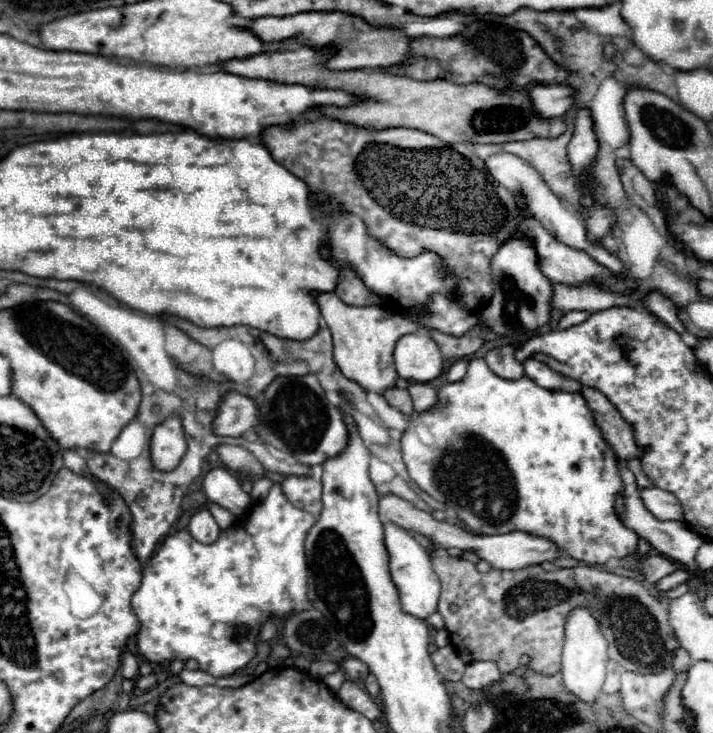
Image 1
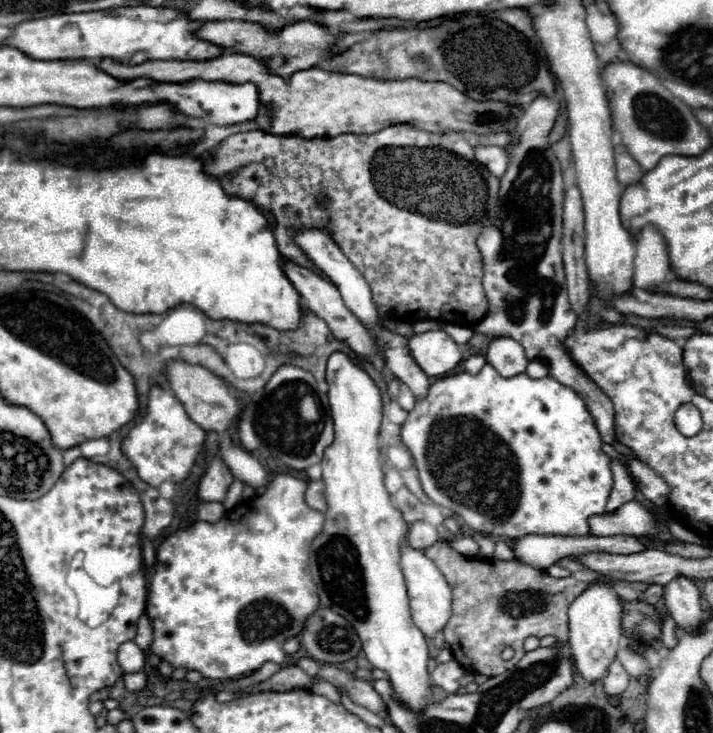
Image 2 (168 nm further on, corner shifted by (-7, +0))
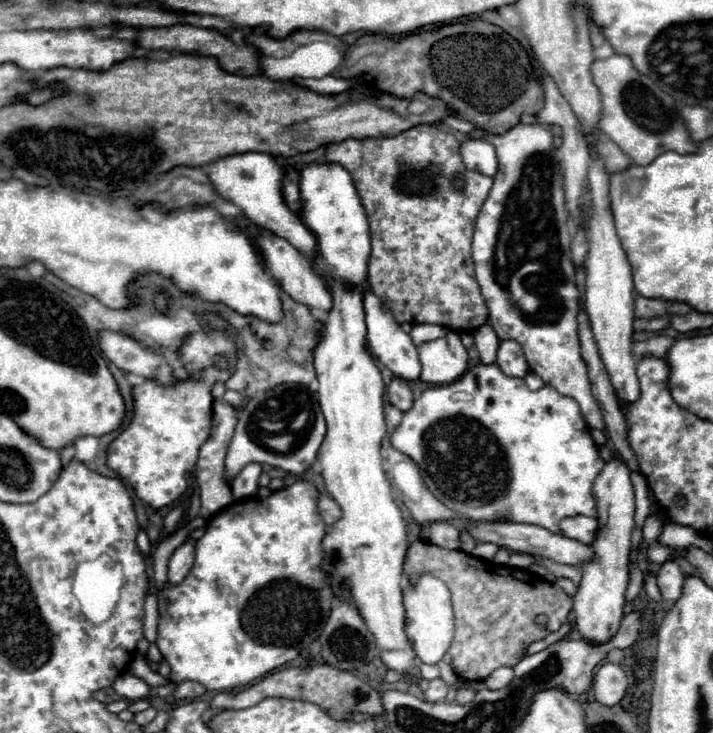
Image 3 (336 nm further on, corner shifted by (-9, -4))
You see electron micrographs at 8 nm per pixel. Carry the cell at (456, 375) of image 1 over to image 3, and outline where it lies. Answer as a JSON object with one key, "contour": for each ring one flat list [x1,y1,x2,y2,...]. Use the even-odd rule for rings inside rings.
{"contour":[[484,324,474,331,474,346,478,348,480,360,484,364,492,364,496,360,498,344,500,340,496,332,490,328,490,324]]}

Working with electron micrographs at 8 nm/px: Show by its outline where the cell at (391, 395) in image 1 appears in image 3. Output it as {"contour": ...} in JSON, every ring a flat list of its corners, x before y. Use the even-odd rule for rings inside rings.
{"contour":[[394,378,390,384,388,384,388,400,400,408,402,412,406,412,408,408,412,408,412,390,408,386,406,380,400,380,400,378]]}

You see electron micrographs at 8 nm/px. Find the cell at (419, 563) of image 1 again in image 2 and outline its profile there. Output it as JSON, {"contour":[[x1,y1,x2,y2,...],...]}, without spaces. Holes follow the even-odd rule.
{"contour":[[410,546,402,548,402,574,406,580,408,588,408,598,410,598,410,610,412,610,412,620,414,624,422,630,422,634,432,640,436,632,440,632,452,614,452,592,442,576,442,572,436,568,436,564,424,556,422,550,414,550]]}

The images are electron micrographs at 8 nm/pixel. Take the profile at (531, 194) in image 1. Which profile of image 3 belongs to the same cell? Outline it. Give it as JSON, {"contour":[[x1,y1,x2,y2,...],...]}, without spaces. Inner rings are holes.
{"contour":[[466,140,460,148,464,164,470,170,478,170,486,176,496,176,498,172,498,160,496,150,486,140]]}

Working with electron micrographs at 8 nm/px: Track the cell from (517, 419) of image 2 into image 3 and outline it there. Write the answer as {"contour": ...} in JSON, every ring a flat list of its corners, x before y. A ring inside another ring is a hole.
{"contour":[[478,364,450,384,424,390,404,414,390,442,420,466,428,490,472,524,500,520,534,524,562,534,560,520,580,514,598,516,592,484,602,472,604,460,576,400,560,396,552,386,530,390,522,378,504,376,496,364]]}

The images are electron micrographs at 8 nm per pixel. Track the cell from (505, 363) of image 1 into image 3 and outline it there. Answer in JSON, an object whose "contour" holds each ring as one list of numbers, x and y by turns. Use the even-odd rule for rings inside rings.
{"contour":[[502,340,500,342,496,364,506,376,524,378,528,374,528,364,524,360,524,352,522,352,520,344,516,344,514,340]]}

